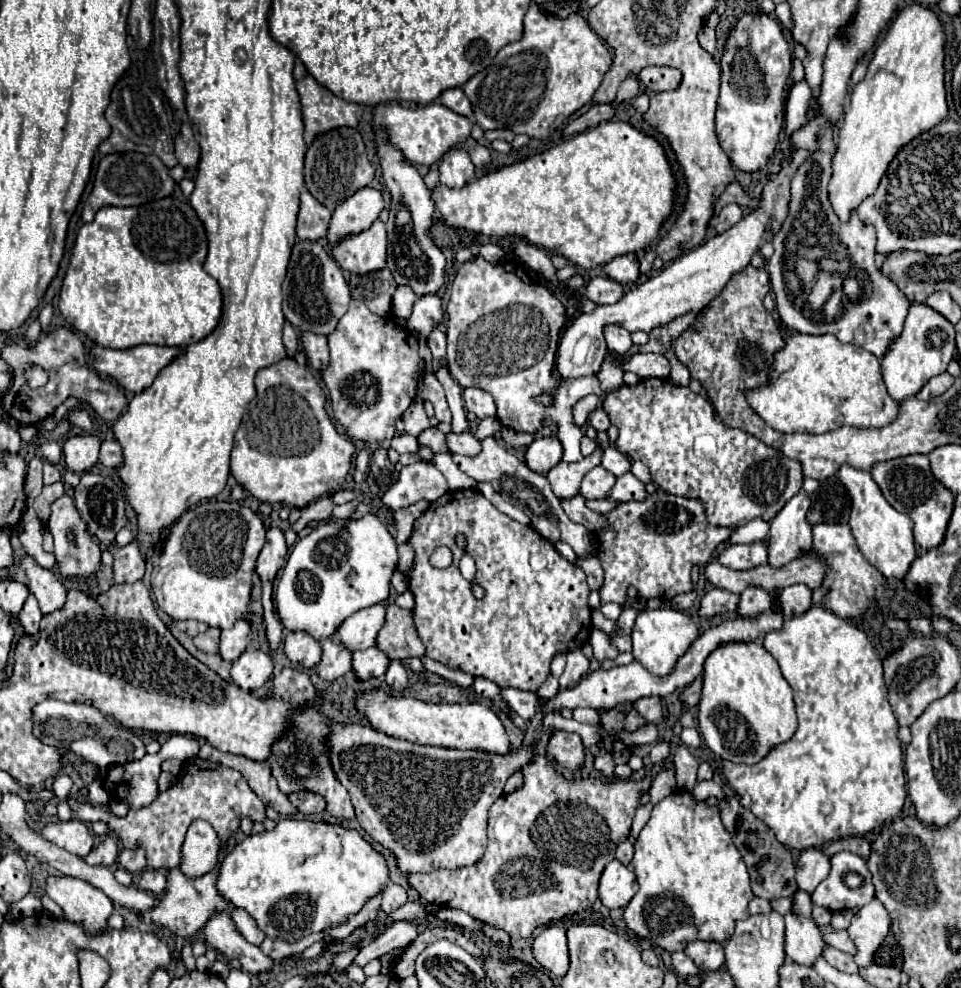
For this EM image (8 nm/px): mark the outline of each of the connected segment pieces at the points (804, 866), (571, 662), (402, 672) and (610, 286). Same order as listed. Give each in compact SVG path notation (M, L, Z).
M819 848L803 850L797 858L797 884L805 892L813 892L821 880L827 878L831 870L829 856Z
M579 648L571 650L571 652L567 654L565 672L559 676L561 688L569 688L569 686L577 684L587 672L589 672L589 660L583 656L583 652L581 652Z
M391 662L389 664L389 670L387 670L387 674L385 674L385 682L387 682L387 686L391 688L391 690L395 690L395 692L403 692L405 688L407 688L407 670L405 670L405 666L401 664L401 662Z
M595 276L589 280L585 294L587 294L587 298L591 298L597 304L613 304L613 302L621 300L623 286L607 276Z

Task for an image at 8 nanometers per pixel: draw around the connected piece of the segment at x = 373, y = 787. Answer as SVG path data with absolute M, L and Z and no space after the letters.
M331 722L331 764L339 782L347 788L355 816L371 838L387 846L395 856L401 872L433 872L437 868L463 868L479 862L487 846L487 812L503 794L507 778L531 762L533 748L511 750L505 756L479 750L453 750L421 746L407 740L391 738L367 724Z

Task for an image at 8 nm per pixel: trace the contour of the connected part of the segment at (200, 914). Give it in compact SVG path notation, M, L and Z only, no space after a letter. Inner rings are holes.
M173 868L167 876L167 887L165 894L161 896L159 906L149 910L149 912L145 912L145 914L139 914L139 916L145 922L167 926L171 932L175 932L177 936L187 940L187 938L195 936L197 930L201 926L205 926L205 922L209 918L213 918L213 914L223 912L223 910L229 908L229 900L221 898L221 894L217 894L215 882L217 882L217 872L215 870L211 870L209 874L199 876L199 878L187 878L185 874L181 874L179 868Z

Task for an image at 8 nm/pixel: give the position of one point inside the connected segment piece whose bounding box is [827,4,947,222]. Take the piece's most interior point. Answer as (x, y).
(903, 94)

